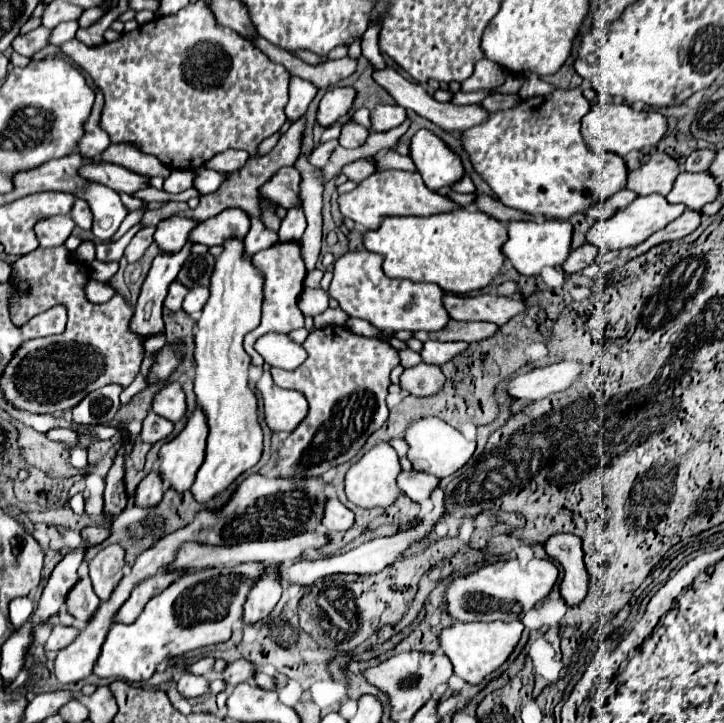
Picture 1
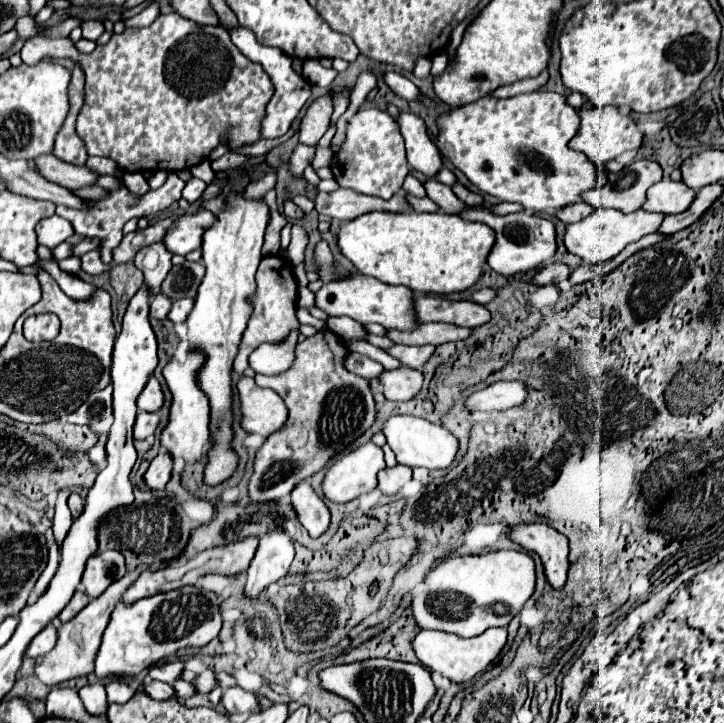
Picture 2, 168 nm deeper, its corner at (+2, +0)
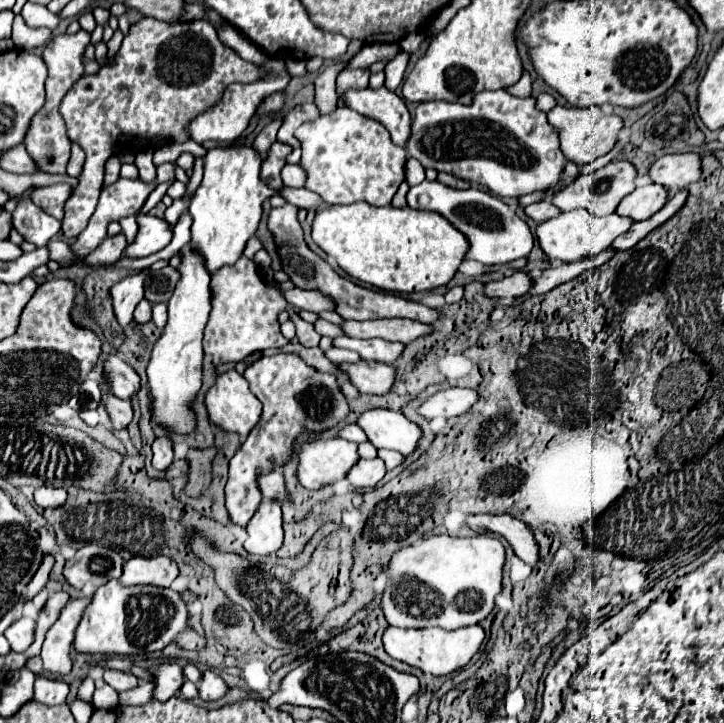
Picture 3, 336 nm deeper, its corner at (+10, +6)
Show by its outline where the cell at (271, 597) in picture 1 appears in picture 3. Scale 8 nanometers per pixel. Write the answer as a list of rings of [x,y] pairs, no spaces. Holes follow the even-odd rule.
[[[261,502],[257,514],[247,526],[245,550],[255,556],[271,556],[283,544],[281,506],[279,502]]]

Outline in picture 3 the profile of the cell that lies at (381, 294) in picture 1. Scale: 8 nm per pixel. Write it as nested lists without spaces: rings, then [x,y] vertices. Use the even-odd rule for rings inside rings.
[[[293,288],[285,292],[285,300],[293,304],[297,310],[311,310],[311,312],[325,312],[325,310],[337,310],[337,304],[327,294],[321,294],[319,290],[301,290]]]

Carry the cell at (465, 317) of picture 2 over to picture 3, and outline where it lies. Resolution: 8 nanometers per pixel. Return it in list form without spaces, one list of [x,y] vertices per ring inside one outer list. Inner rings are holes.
[[[287,204],[285,208],[273,208],[269,214],[269,230],[275,234],[275,242],[279,246],[279,256],[283,260],[283,270],[289,274],[293,284],[297,288],[305,290],[321,290],[323,294],[329,294],[337,302],[337,312],[345,320],[371,320],[383,318],[409,318],[409,320],[419,320],[419,322],[437,322],[441,312],[437,308],[429,308],[425,304],[405,300],[397,294],[375,290],[375,288],[363,288],[343,276],[339,276],[321,256],[317,256],[307,242],[303,240],[303,228],[297,220],[297,206]]]

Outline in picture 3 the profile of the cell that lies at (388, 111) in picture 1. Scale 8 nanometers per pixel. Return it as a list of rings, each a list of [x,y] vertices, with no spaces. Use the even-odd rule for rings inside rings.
[[[339,106],[335,112],[303,124],[297,130],[297,138],[303,148],[301,166],[307,170],[305,188],[317,192],[327,204],[353,204],[363,200],[373,206],[387,206],[405,180],[403,166],[407,152],[391,142],[383,124],[351,108]]]

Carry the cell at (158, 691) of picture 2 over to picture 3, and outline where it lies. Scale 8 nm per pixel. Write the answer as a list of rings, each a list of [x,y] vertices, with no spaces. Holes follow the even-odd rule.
[[[105,670],[103,672],[103,680],[107,684],[111,684],[117,692],[125,692],[125,690],[131,690],[131,688],[139,686],[139,678],[137,676],[127,674],[127,672],[119,672],[119,670]]]

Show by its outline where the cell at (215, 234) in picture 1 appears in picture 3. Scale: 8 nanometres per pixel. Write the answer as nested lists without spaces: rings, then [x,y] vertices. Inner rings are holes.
[[[137,214],[137,224],[139,224],[139,232],[125,250],[125,256],[129,256],[129,258],[151,256],[151,254],[163,250],[173,238],[173,228],[165,218]]]

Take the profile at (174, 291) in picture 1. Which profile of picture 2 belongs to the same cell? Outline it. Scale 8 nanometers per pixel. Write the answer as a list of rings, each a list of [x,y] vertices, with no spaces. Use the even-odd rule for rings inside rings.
[[[157,294],[151,298],[149,302],[149,316],[151,318],[157,318],[157,320],[163,320],[171,310],[171,300],[163,294]]]

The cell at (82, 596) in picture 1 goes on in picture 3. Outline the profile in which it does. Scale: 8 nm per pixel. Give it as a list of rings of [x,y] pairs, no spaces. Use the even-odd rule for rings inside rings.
[[[57,592],[53,596],[49,596],[45,608],[41,610],[39,614],[39,620],[37,620],[37,630],[35,630],[35,642],[33,646],[29,646],[29,650],[25,650],[25,656],[37,656],[41,652],[41,644],[43,644],[43,638],[45,638],[45,632],[49,630],[49,626],[59,618],[61,610],[67,606],[69,602],[69,594],[67,592]]]

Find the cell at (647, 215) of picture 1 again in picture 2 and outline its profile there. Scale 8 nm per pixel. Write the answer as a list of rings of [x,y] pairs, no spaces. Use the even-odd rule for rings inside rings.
[[[599,208],[593,214],[589,214],[587,218],[583,218],[581,222],[569,224],[567,230],[565,230],[565,236],[563,236],[563,244],[565,244],[567,252],[579,256],[587,264],[605,262],[605,260],[617,256],[627,244],[637,242],[645,234],[655,232],[661,226],[663,218],[665,218],[663,214],[645,212],[645,210],[637,210],[637,212],[631,212],[631,214],[621,214],[617,210]]]

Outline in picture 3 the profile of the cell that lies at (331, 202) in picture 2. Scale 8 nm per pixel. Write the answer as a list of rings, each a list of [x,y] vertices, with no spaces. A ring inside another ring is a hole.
[[[281,188],[279,192],[281,192],[281,196],[287,202],[291,202],[291,204],[295,204],[299,208],[305,208],[305,210],[317,208],[319,204],[323,204],[323,200],[319,198],[319,194],[311,192],[309,188]]]

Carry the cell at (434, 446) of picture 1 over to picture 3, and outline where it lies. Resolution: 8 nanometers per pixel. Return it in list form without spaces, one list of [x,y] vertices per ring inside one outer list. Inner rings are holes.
[[[375,408],[365,412],[357,422],[375,448],[397,450],[405,456],[413,454],[423,438],[421,426],[403,416],[403,412]]]

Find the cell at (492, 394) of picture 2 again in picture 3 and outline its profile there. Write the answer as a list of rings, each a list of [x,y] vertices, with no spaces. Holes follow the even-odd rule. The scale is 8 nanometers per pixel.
[[[449,388],[433,394],[421,408],[419,414],[425,418],[451,418],[469,412],[469,408],[477,402],[479,392],[473,388]]]

